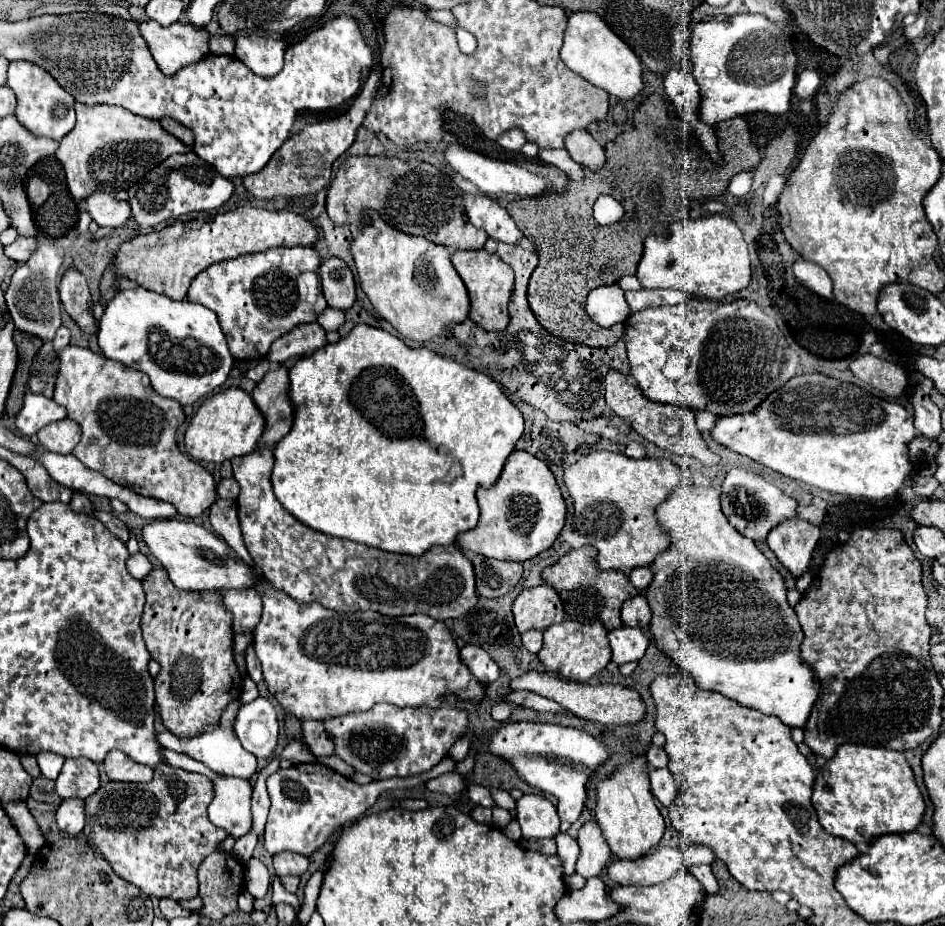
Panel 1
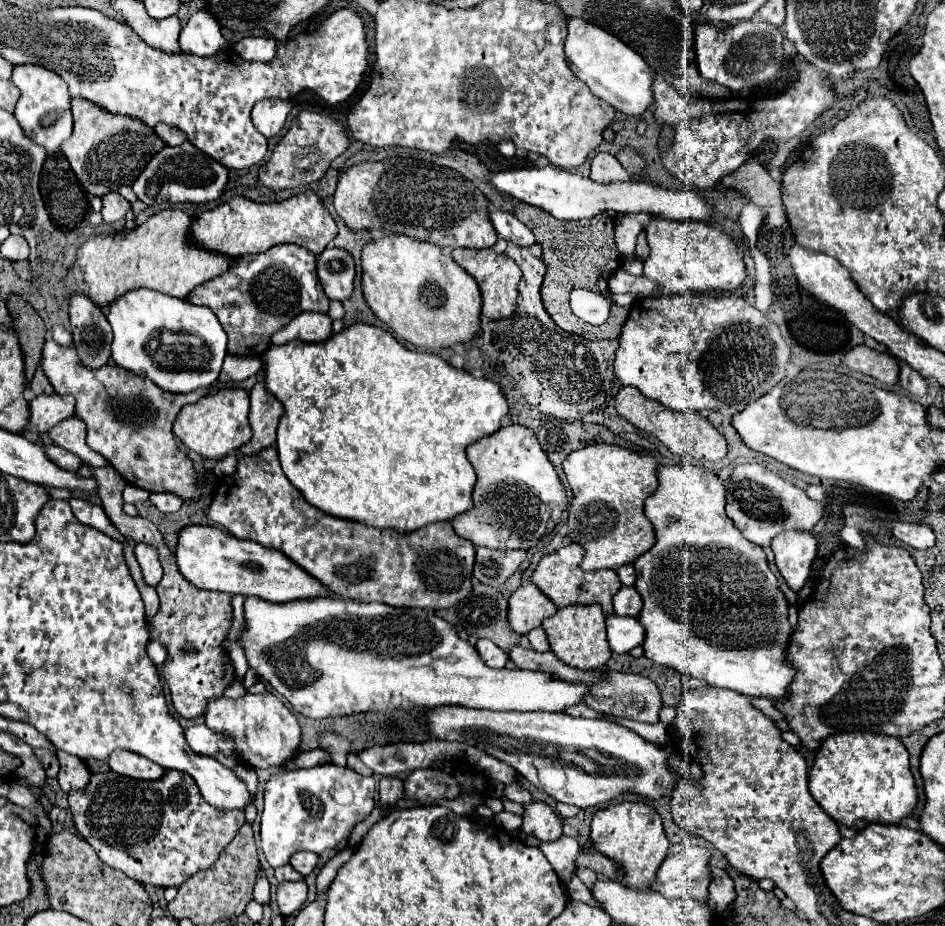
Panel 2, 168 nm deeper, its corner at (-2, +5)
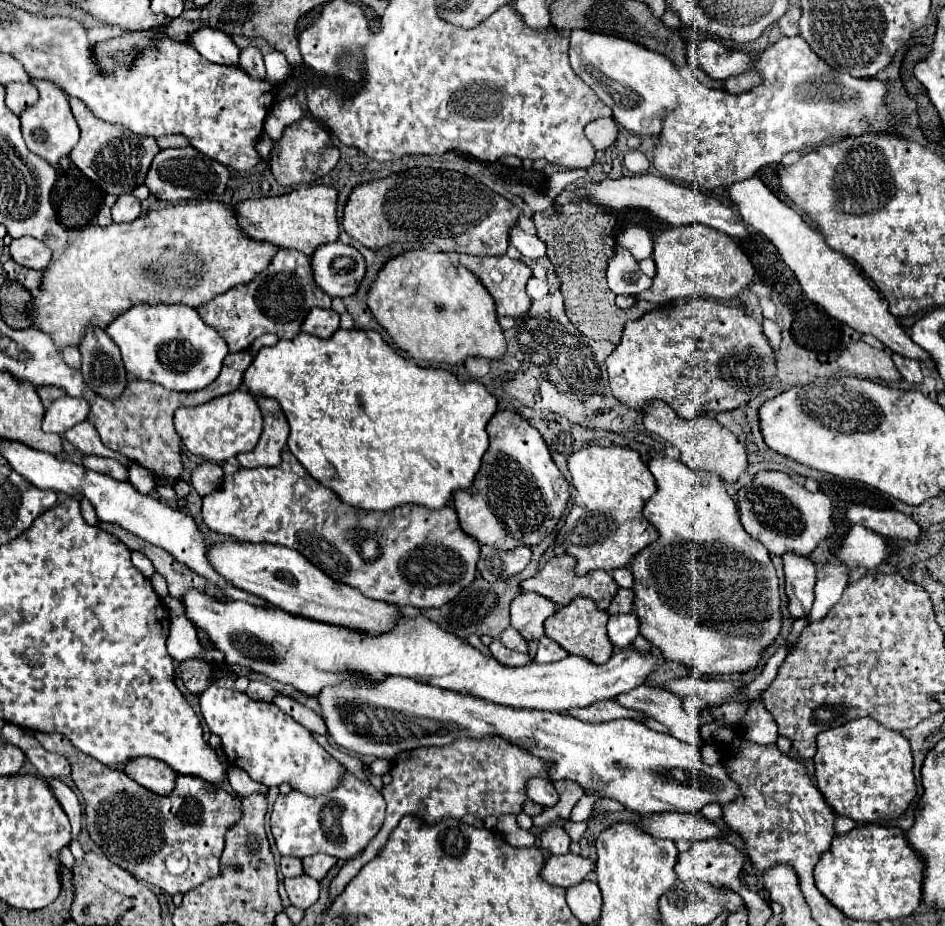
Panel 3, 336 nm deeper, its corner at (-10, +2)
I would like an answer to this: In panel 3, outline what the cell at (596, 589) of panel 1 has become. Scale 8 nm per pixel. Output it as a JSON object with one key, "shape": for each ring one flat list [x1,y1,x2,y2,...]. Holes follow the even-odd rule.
{"shape":[[567,553,549,559,545,563,545,567,535,577,525,579,521,587,523,587,523,591,535,591,535,593,551,599,553,603,557,603,561,607,565,607,569,603,569,599,575,599,575,597,591,597,597,603,597,607,603,609,603,611,609,609,613,597,619,591,619,585,615,583,615,579,609,573,605,573,605,571,591,571,587,575,577,575,575,573,575,557,573,555,567,555]]}

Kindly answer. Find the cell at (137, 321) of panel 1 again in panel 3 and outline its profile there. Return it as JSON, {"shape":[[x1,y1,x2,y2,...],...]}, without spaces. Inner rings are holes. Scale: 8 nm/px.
{"shape":[[133,305,107,327,107,333,121,349,127,373,173,391,189,393,209,387,217,379,223,359,229,353,225,339,189,305]]}

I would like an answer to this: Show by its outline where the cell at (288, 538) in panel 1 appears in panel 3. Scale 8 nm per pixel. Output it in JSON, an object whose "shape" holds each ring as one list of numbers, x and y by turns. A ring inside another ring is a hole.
{"shape":[[289,451,283,453,277,467,241,467,237,473,227,475,219,491,203,497,203,521,209,529,231,535,239,541,277,543,297,549,331,579,359,589,369,599,385,601,395,607,443,607,475,581,479,561,479,543,461,531,453,507,445,507,441,511,425,511,423,507,399,507,397,511,353,511,353,507,341,505,331,491,319,487,319,483]]}

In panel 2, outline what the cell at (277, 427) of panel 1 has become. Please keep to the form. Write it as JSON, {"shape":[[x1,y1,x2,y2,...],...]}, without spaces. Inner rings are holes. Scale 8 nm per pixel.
{"shape":[[255,384,251,390,251,414,249,414,253,438,245,446,241,446,239,452,243,456,253,456,263,448,273,446,281,414,283,404,273,394,269,394,263,384]]}

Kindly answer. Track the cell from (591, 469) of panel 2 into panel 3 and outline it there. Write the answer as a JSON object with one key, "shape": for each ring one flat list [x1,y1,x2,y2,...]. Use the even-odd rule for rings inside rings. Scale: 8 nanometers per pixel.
{"shape":[[589,445,579,449,569,457,569,473,573,477,573,487,577,491,577,497,573,501,573,507,565,519,563,529,557,535,557,543,567,549,569,555,577,559,575,571,579,575,585,575,589,571,613,571,619,567,625,567,633,561,633,557,651,545,659,533,657,529,643,517,643,507,649,501,649,497,657,491,655,477,651,475,647,463,639,457,637,451,629,447,599,447]]}

